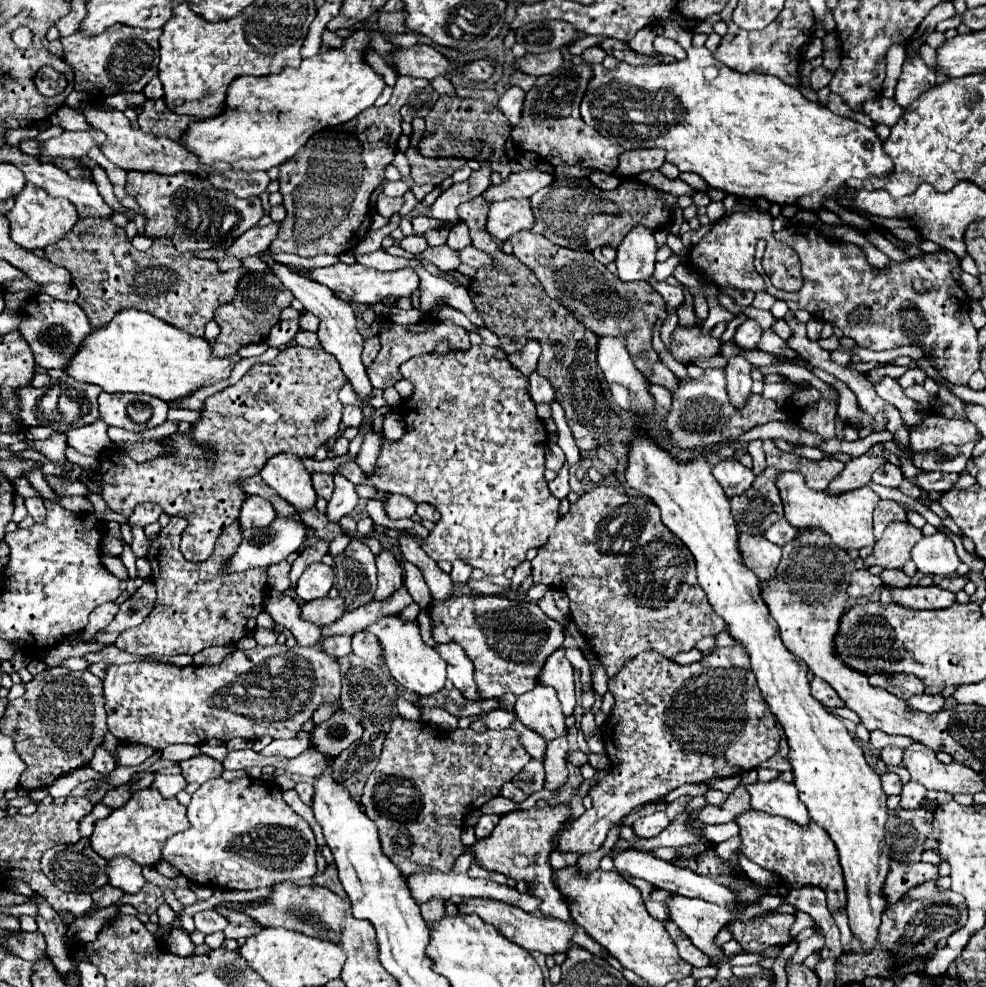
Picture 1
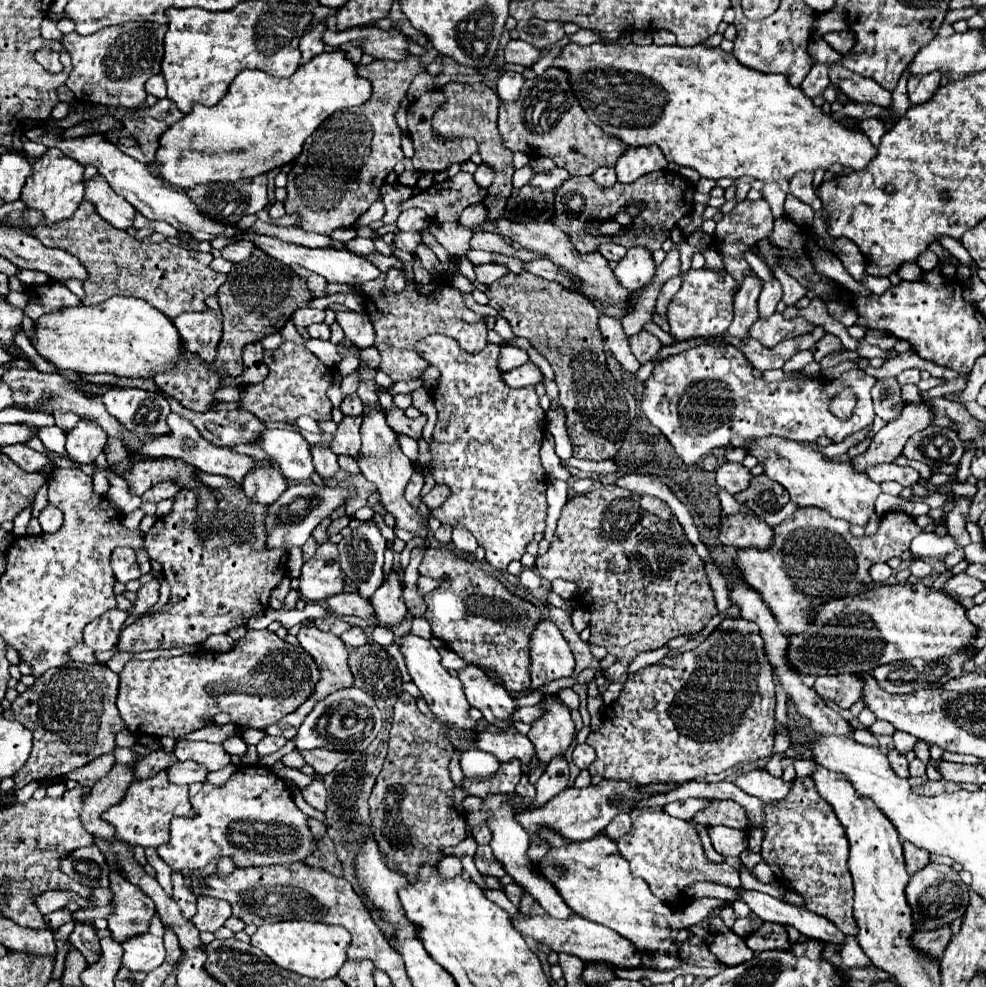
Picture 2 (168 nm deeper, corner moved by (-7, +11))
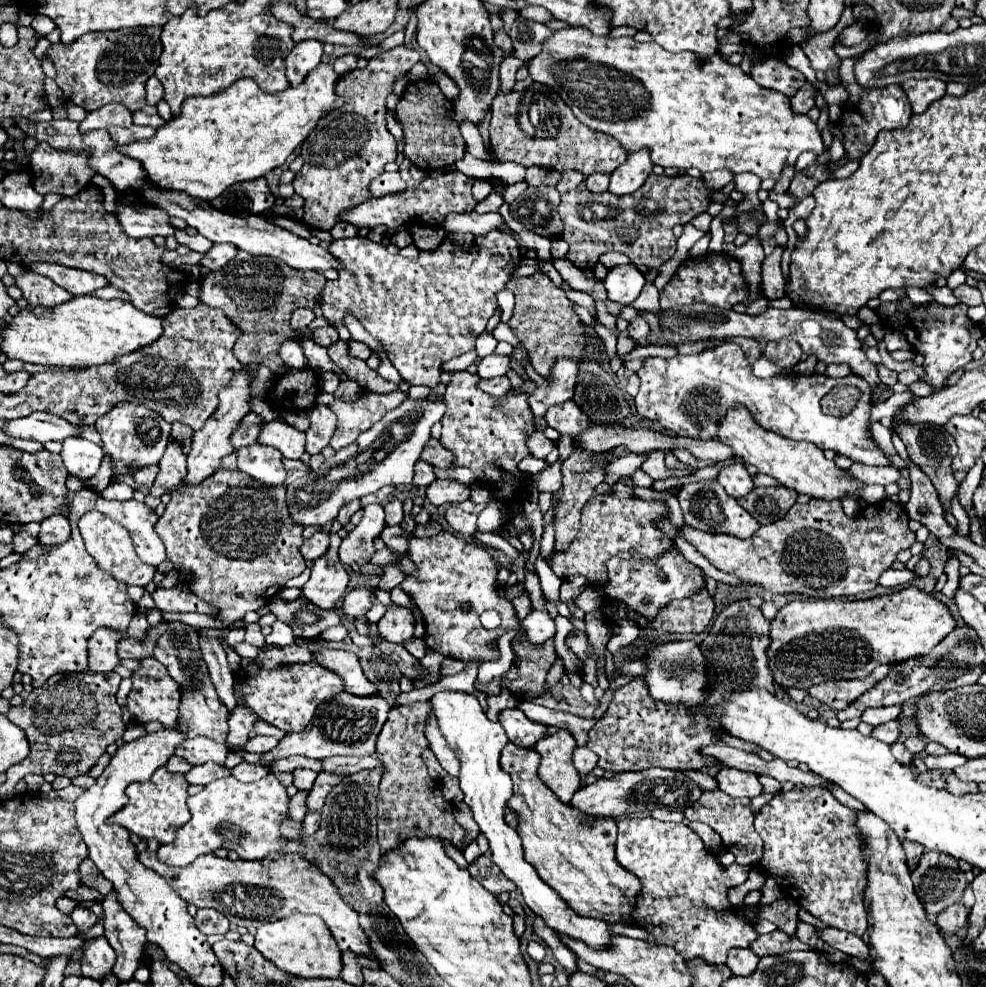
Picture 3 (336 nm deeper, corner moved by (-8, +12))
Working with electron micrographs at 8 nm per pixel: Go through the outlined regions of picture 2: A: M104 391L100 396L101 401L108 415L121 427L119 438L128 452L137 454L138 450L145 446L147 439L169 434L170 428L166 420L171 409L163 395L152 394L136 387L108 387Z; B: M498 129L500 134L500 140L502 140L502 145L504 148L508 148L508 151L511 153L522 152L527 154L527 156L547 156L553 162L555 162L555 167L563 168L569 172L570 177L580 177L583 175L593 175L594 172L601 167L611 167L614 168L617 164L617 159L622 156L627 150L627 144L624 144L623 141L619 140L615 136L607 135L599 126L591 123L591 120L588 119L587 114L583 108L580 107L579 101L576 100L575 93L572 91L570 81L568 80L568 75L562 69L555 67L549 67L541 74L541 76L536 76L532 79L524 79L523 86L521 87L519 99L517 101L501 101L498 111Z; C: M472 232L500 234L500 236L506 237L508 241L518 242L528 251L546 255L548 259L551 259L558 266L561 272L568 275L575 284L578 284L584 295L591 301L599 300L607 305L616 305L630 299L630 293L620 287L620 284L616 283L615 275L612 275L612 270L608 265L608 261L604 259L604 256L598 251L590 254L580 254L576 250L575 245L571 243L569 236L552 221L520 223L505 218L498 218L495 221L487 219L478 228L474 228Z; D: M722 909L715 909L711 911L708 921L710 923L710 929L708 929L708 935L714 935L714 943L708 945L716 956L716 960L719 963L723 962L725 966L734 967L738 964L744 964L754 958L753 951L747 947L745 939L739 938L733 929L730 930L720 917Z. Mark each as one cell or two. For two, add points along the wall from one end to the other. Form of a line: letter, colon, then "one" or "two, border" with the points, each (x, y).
A: one
B: one
C: one
D: one

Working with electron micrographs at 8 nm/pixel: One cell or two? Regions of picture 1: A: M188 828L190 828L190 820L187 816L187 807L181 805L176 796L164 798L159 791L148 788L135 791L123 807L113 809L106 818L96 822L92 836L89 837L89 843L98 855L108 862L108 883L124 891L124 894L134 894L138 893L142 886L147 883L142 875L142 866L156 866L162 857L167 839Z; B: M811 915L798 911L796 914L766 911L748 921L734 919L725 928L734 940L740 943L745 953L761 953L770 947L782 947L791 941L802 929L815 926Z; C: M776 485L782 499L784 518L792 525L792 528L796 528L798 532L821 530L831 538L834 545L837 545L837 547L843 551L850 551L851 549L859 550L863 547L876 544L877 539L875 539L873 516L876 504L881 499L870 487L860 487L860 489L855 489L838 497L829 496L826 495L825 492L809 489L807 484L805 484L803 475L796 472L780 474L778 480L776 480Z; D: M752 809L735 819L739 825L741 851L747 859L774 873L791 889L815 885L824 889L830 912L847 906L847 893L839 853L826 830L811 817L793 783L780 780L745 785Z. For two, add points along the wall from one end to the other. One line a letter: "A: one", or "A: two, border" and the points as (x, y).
A: two, border (107, 860), (122, 855), (131, 858), (141, 866)
B: two, border (795, 914), (795, 919), (789, 927), (789, 937), (792, 940)
C: one
D: two, border (752, 809), (784, 816), (801, 826), (806, 826), (811, 821)

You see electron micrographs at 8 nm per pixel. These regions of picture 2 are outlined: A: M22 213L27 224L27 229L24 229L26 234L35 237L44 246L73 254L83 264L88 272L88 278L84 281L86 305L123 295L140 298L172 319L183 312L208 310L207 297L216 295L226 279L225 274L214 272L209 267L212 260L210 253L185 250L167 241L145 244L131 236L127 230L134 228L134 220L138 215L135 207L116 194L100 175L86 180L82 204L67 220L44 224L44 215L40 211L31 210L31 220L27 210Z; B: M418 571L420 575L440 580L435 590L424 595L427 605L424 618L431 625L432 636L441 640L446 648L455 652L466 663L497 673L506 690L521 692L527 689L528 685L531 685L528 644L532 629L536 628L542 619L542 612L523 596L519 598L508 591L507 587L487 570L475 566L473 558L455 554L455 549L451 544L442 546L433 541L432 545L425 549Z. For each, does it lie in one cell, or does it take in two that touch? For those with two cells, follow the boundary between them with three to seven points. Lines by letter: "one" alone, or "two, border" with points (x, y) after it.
A: two, border (84, 199), (88, 199), (94, 205), (95, 210), (102, 219), (119, 230), (126, 231)
B: one

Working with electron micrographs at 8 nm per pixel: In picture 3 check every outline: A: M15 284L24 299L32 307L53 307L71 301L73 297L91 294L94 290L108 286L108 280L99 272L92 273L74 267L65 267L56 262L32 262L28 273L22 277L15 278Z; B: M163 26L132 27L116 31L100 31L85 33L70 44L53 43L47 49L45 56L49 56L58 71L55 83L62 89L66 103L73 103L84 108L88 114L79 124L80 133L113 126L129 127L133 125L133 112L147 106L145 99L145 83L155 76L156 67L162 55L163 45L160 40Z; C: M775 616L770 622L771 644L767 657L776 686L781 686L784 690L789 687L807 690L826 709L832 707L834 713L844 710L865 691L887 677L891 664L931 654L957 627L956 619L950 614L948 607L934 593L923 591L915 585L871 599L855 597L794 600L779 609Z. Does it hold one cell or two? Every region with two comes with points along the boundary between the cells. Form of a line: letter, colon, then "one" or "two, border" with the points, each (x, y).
A: two, border (29, 270), (31, 269), (34, 272), (51, 278), (74, 296)
B: two, border (133, 111), (122, 104), (112, 102), (88, 112)
C: two, border (890, 666), (888, 664), (879, 664), (869, 674), (861, 678), (817, 682), (807, 690)

